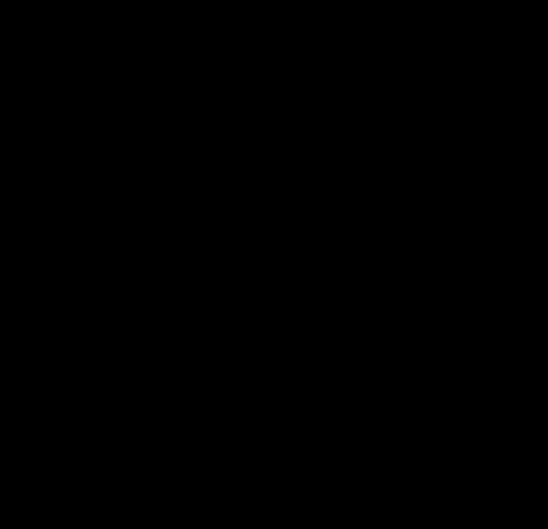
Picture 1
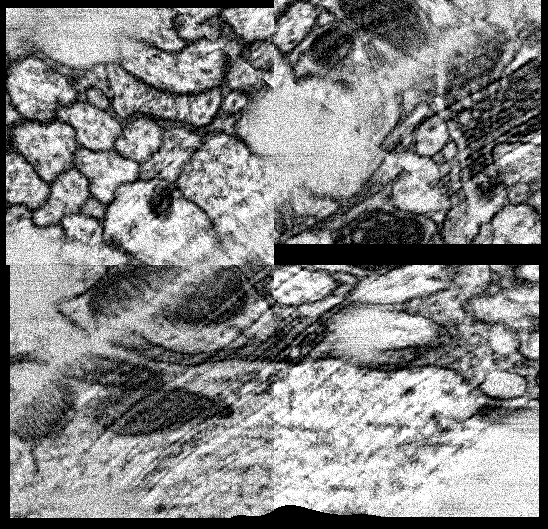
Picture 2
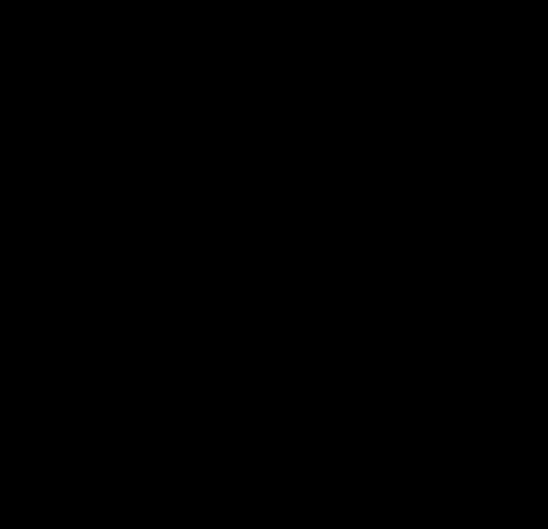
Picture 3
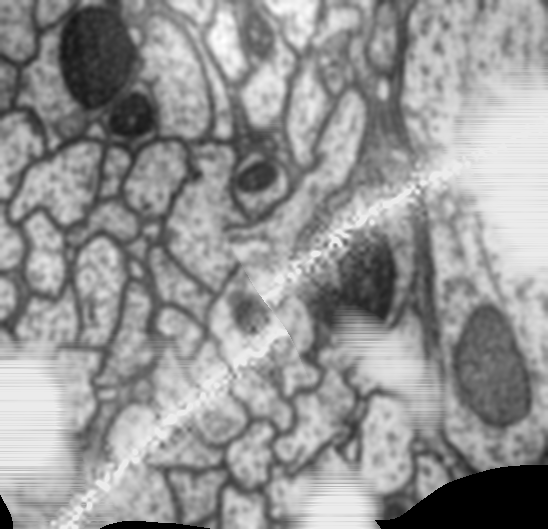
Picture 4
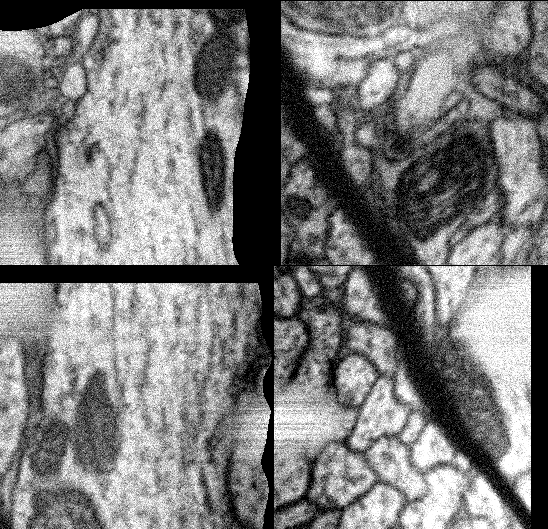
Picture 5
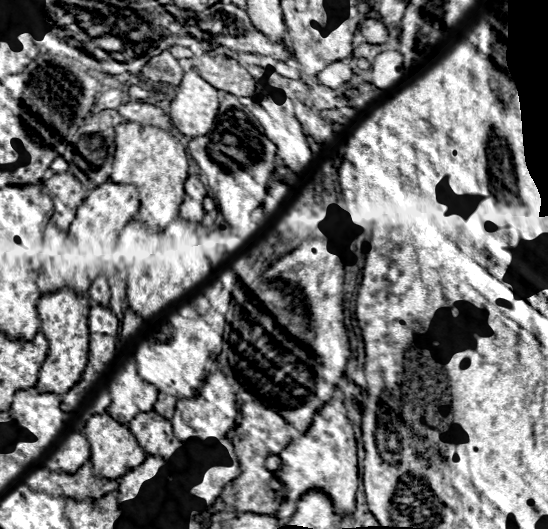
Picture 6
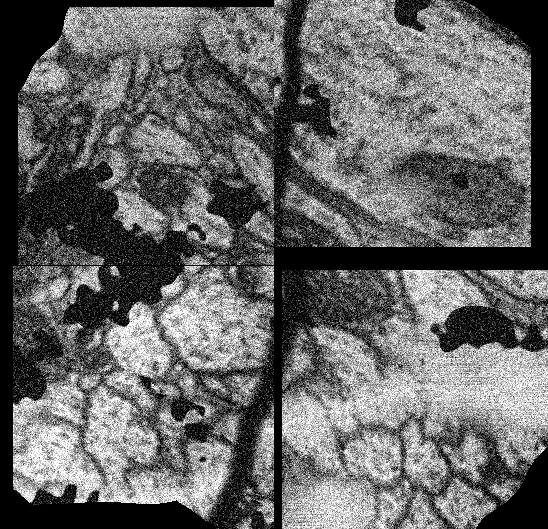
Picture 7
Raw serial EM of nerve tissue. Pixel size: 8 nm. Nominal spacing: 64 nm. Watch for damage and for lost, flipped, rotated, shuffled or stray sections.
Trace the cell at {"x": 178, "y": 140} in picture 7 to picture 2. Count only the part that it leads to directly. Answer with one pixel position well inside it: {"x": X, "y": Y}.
{"x": 412, "y": 281}

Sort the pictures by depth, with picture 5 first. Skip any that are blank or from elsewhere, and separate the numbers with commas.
5, 2, 6, 7, 4

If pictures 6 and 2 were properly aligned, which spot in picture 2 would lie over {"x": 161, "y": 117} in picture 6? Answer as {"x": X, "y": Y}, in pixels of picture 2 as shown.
{"x": 381, "y": 131}

